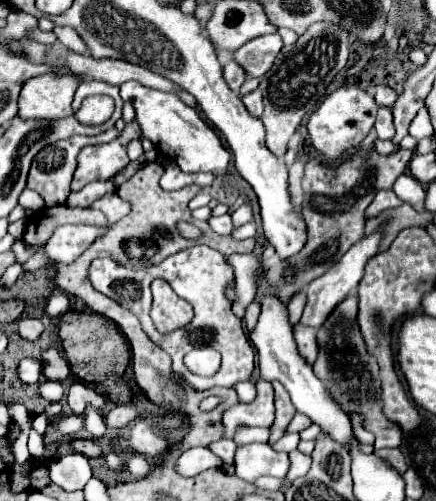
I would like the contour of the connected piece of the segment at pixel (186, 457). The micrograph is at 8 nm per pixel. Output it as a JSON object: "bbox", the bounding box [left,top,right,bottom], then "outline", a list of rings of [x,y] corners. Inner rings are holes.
{"bbox":[176,447,222,477],"outline":[[[194,447],[182,453],[182,457],[178,459],[176,471],[184,477],[194,477],[210,467],[218,467],[218,461],[222,461],[220,457],[216,457],[214,453],[210,453],[206,447]]]}

